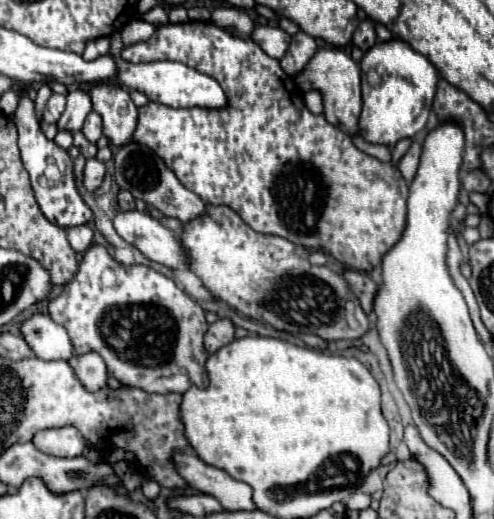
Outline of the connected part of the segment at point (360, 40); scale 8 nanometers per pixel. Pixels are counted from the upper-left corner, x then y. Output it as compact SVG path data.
M370 19L360 21L360 25L352 37L352 43L358 45L362 51L368 51L376 43L376 31L374 31L374 23Z

